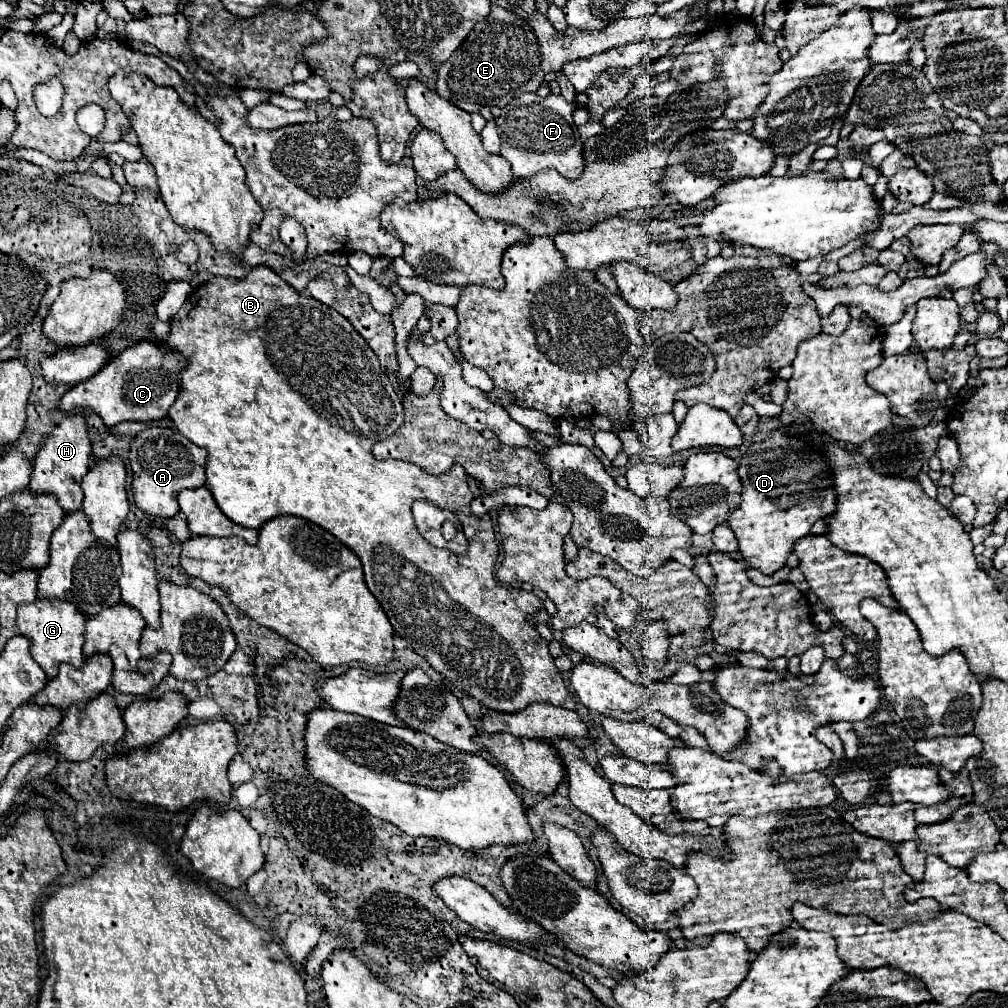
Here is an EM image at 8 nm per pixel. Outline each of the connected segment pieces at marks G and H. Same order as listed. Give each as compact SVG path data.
M34 600L30 604L20 604L18 608L18 630L22 636L30 640L30 654L40 664L40 668L46 672L48 678L54 678L58 674L58 666L62 662L72 664L74 668L82 668L84 656L82 656L82 644L84 644L84 622L86 616L78 612L72 604L64 604L62 600Z
M72 414L66 416L54 430L52 434L46 438L46 444L42 446L42 450L36 454L34 458L34 466L32 466L32 476L30 476L30 492L36 494L52 494L58 498L58 504L62 506L62 510L66 514L70 512L78 512L80 504L82 504L82 476L90 470L90 440L86 434L86 422L80 414Z

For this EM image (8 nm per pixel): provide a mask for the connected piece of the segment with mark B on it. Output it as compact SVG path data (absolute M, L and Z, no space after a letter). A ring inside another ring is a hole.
M256 266L242 280L214 276L210 282L202 284L200 288L196 288L190 294L190 298L184 302L184 306L178 310L174 320L170 322L170 334L164 340L164 344L172 352L178 352L178 354L182 354L186 358L186 366L180 368L180 392L178 392L176 402L168 410L168 416L170 416L170 420L174 422L176 430L182 436L192 440L196 446L208 450L206 484L208 484L216 504L220 506L220 510L230 520L234 520L236 524L246 526L246 528L260 528L266 520L270 520L274 516L292 514L292 516L300 516L300 518L312 520L314 524L320 524L324 530L332 532L340 542L344 542L362 560L366 586L370 588L370 592L376 596L376 600L384 608L384 612L386 612L390 624L394 626L396 634L404 636L410 642L410 646L432 664L432 668L436 668L446 678L456 682L464 690L464 694L470 694L482 706L492 708L496 712L498 710L500 712L518 712L518 710L522 710L524 706L528 706L532 702L548 702L548 704L554 704L554 706L562 706L562 708L574 710L574 698L570 696L568 688L564 686L560 670L554 666L554 658L548 652L548 642L538 636L534 624L526 622L526 616L538 612L538 608L542 606L540 600L532 592L510 590L510 588L500 586L496 582L494 567L499 555L498 543L495 542L496 534L494 534L492 520L490 520L488 514L482 516L482 518L476 518L476 516L472 518L472 514L470 514L470 500L474 496L468 490L468 482L466 482L468 474L464 472L464 468L462 466L452 466L450 470L446 470L440 476L430 476L426 470L418 468L416 464L398 462L398 460L376 460L372 456L372 446L378 440L392 436L392 432L398 430L404 424L402 398L396 394L396 388L392 386L388 374L380 366L378 356L372 352L372 348L362 340L362 336L354 330L354 326L342 314L338 314L336 310L320 304L314 298L304 298L288 282L284 282L274 270L270 270L266 266ZM418 498L428 498L434 504L438 504L440 508L448 508L448 510L456 512L458 520L462 522L466 538L468 540L476 540L476 542L470 542L470 550L468 550L466 556L456 556L456 554L452 554L448 550L436 548L436 546L428 544L418 534L418 530L414 526L412 512L410 512L412 500L418 500Z

